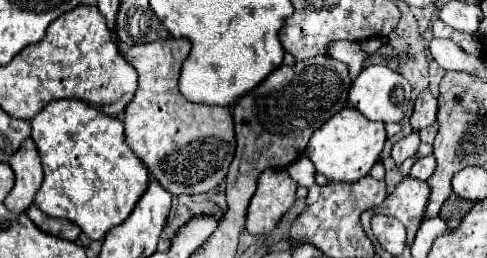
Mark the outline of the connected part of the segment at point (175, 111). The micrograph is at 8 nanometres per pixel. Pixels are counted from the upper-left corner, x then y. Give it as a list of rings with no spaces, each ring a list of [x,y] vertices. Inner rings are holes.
[[[167,38],[131,46],[125,54],[125,60],[139,72],[139,88],[123,112],[125,144],[173,196],[205,194],[213,190],[227,176],[227,168],[235,154],[231,110],[193,104],[177,90],[181,64],[189,50],[191,42],[187,38]],[[195,140],[199,140],[199,146],[189,146]]]

